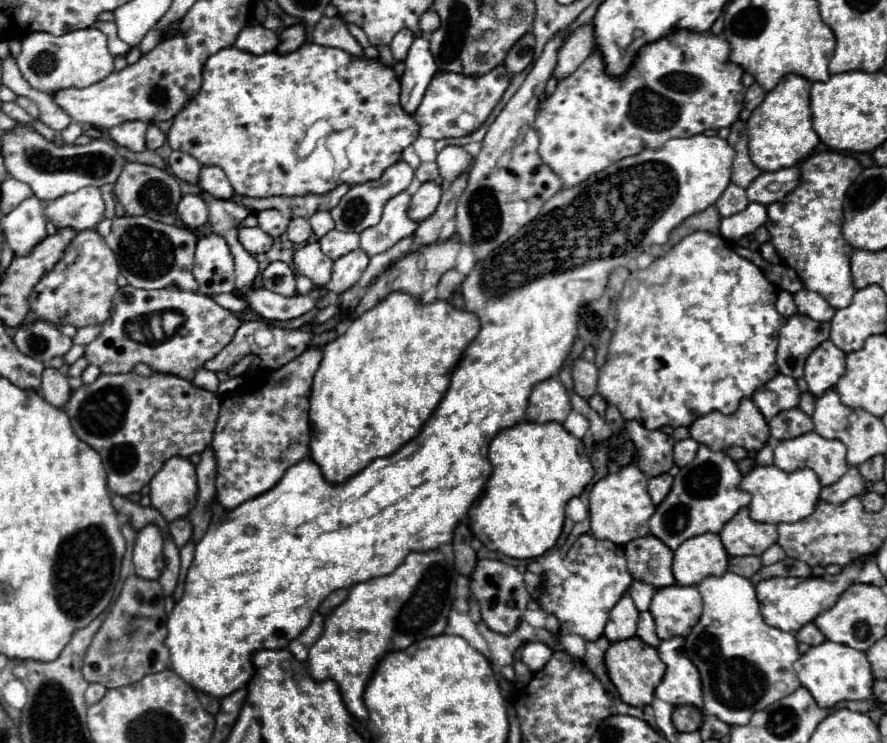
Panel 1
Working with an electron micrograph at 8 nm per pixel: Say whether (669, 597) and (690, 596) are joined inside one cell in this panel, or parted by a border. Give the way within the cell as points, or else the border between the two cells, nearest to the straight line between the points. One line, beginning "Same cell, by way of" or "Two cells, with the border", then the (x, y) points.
Same cell, by way of (679, 595)

